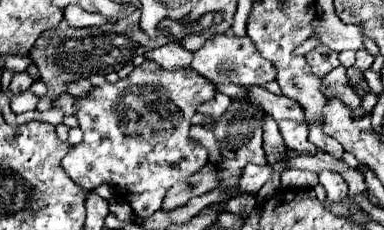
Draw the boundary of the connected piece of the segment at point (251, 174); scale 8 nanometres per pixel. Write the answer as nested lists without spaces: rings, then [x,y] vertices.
[[[246,165],[244,169],[244,175],[240,179],[240,189],[242,191],[252,191],[252,193],[258,193],[258,189],[272,177],[272,169],[266,165],[266,167],[258,167],[258,165]]]

